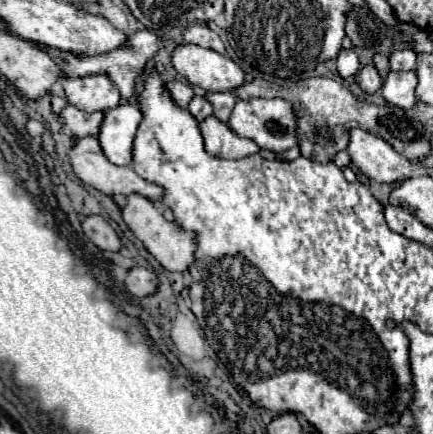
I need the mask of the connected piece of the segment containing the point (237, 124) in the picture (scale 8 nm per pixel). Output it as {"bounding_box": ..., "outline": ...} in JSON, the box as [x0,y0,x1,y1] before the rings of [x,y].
{"bounding_box":[229,99,299,153],"outline":[[[239,99],[233,107],[231,119],[229,119],[229,127],[233,133],[237,133],[239,137],[251,139],[255,141],[259,147],[269,149],[273,153],[283,153],[291,147],[295,147],[299,143],[297,139],[297,117],[295,111],[291,107],[291,103],[283,101],[283,99]]]}

